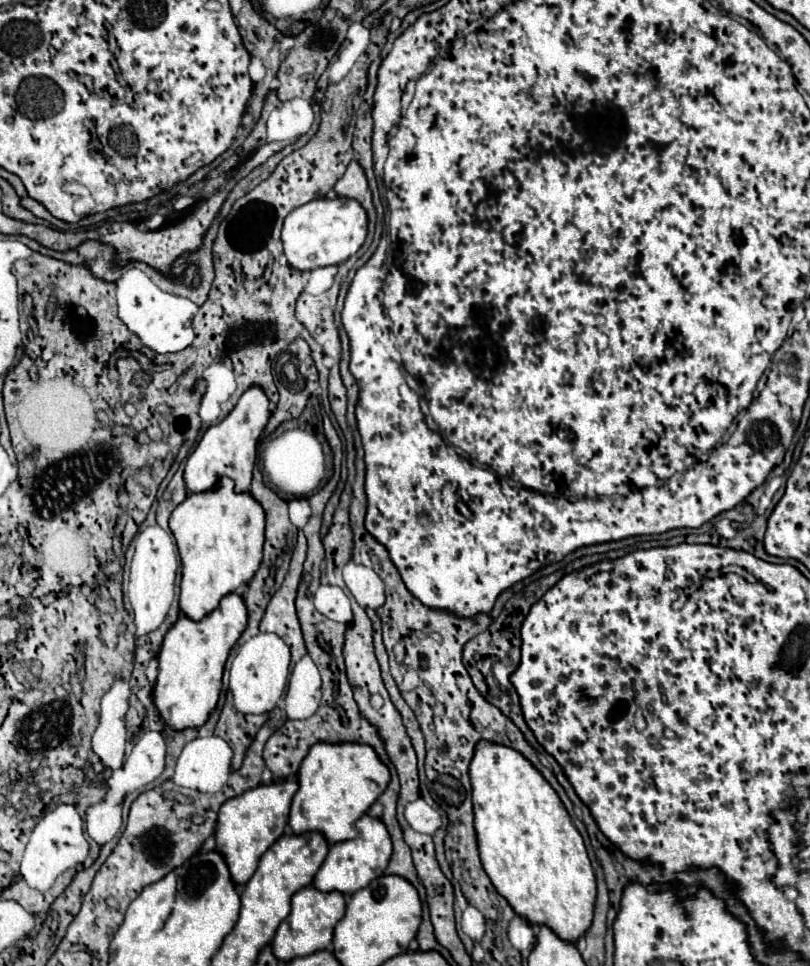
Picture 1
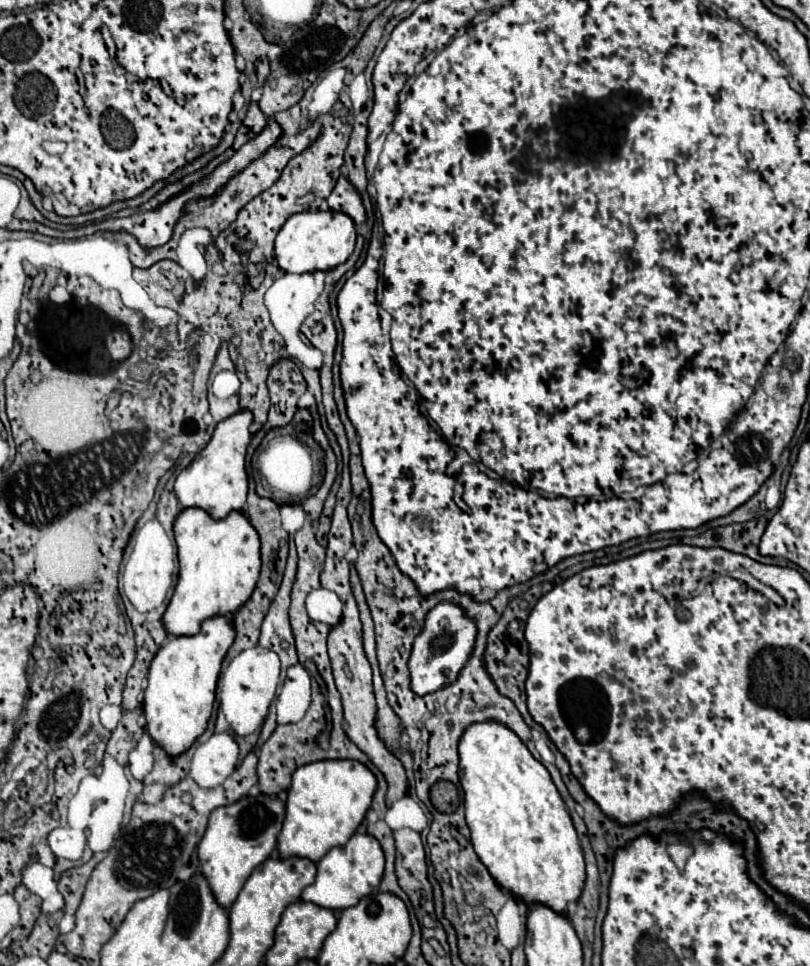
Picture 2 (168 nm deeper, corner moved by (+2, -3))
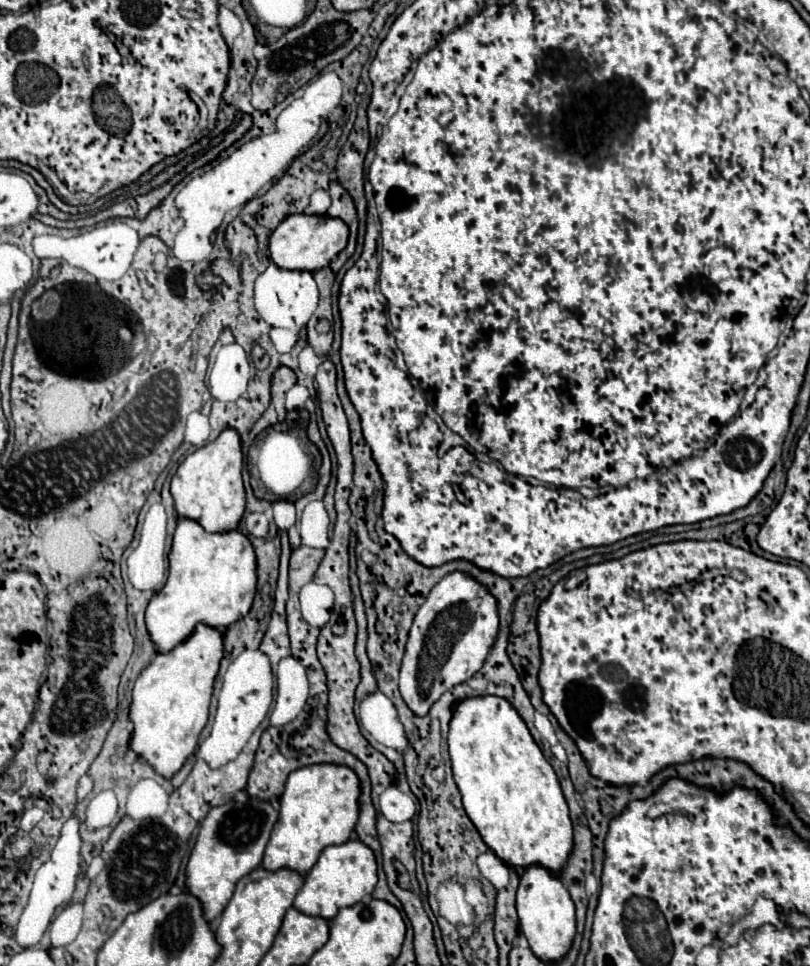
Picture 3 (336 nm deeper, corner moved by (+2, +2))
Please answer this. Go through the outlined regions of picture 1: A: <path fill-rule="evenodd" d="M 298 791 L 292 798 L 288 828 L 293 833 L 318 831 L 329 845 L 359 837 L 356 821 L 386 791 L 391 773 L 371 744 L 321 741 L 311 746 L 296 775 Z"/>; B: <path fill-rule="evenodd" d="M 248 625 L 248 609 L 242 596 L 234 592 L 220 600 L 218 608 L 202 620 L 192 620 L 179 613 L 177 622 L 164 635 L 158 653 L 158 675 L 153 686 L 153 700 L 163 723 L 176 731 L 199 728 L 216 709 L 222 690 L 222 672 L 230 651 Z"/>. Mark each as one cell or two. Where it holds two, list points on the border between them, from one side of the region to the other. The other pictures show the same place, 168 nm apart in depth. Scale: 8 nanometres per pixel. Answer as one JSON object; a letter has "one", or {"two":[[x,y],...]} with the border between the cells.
{"A":"one","B":"one"}

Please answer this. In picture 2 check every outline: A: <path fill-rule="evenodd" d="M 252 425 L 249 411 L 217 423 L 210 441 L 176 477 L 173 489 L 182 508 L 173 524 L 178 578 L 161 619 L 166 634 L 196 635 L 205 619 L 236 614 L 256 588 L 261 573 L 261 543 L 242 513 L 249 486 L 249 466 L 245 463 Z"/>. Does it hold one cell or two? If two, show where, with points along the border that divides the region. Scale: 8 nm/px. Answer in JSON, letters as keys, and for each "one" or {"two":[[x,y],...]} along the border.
{"A":{"two":[[182,509],[198,506],[213,519],[223,518],[232,510],[241,512]]}}

